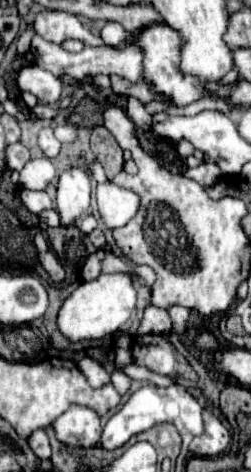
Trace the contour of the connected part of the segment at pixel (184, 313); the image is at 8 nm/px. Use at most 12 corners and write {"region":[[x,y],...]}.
{"region":[[171,307],[173,333],[183,333],[189,319],[189,309]]}

